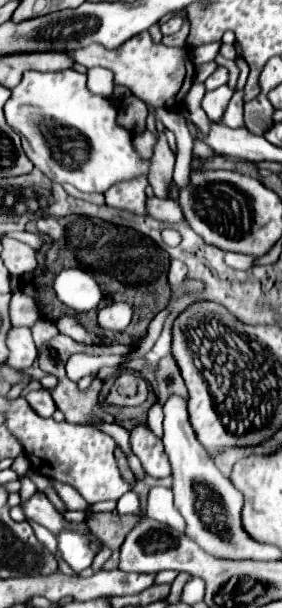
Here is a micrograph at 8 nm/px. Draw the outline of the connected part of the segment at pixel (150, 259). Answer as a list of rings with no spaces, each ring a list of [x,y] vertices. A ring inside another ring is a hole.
[[[74,216],[74,226],[64,226],[64,238],[60,240],[60,262],[62,266],[80,266],[82,270],[90,272],[100,288],[104,298],[114,302],[128,302],[134,306],[134,316],[130,326],[124,330],[124,338],[112,338],[112,332],[104,332],[102,328],[96,328],[94,320],[88,320],[86,328],[106,338],[106,346],[110,344],[128,344],[138,340],[146,334],[146,328],[150,320],[160,312],[172,294],[172,288],[168,284],[168,268],[170,268],[170,256],[164,248],[160,248],[152,238],[124,226],[116,226],[104,220],[86,218],[86,216]]]

